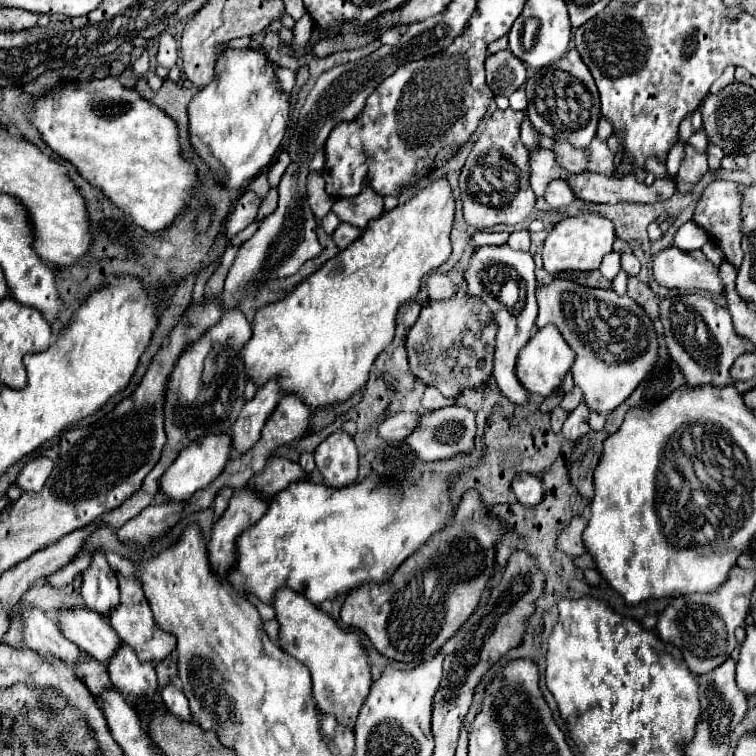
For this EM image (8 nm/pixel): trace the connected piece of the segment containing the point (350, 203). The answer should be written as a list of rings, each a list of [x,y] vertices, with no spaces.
[[[366,183],[358,195],[348,199],[336,199],[332,211],[340,221],[364,229],[372,219],[378,219],[384,213],[384,205],[382,197],[376,195],[372,187]]]

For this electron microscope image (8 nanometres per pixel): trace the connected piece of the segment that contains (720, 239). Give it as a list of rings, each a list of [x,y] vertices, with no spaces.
[[[712,181],[702,191],[702,195],[696,203],[694,215],[692,215],[692,221],[708,233],[708,239],[712,243],[716,241],[716,247],[720,247],[724,251],[724,257],[734,265],[736,271],[740,269],[742,259],[744,259],[744,251],[740,247],[740,241],[742,241],[742,213],[740,213],[740,207],[742,207],[742,193],[738,189],[738,183]]]

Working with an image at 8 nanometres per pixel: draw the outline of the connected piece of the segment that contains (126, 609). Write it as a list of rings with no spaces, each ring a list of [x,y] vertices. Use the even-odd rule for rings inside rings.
[[[118,573],[118,583],[120,583],[120,605],[114,607],[108,615],[112,629],[118,633],[118,637],[124,643],[132,645],[144,661],[152,661],[152,663],[162,661],[176,647],[176,639],[168,631],[162,631],[156,625],[156,621],[152,619],[152,611],[148,607],[148,601],[144,599],[144,591],[142,591],[140,581],[132,579],[132,577],[124,577]]]

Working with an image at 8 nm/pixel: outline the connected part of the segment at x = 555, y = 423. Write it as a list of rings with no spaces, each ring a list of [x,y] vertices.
[[[556,407],[552,413],[550,413],[550,421],[552,421],[552,431],[556,431],[556,435],[560,435],[560,429],[562,429],[562,423],[566,421],[566,411],[562,407]]]

